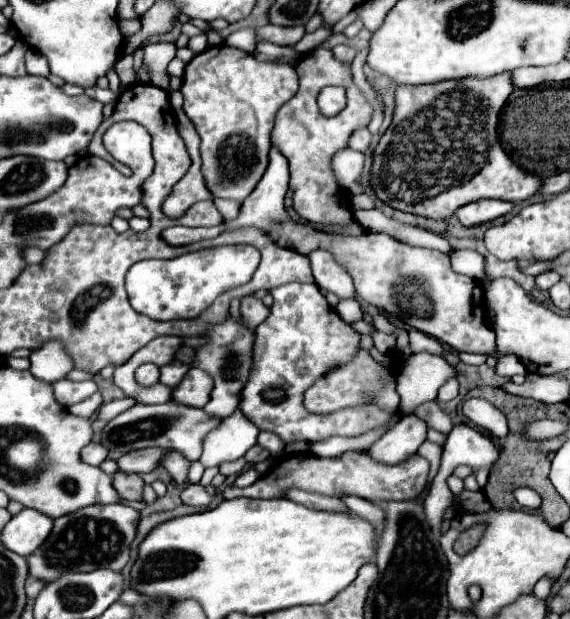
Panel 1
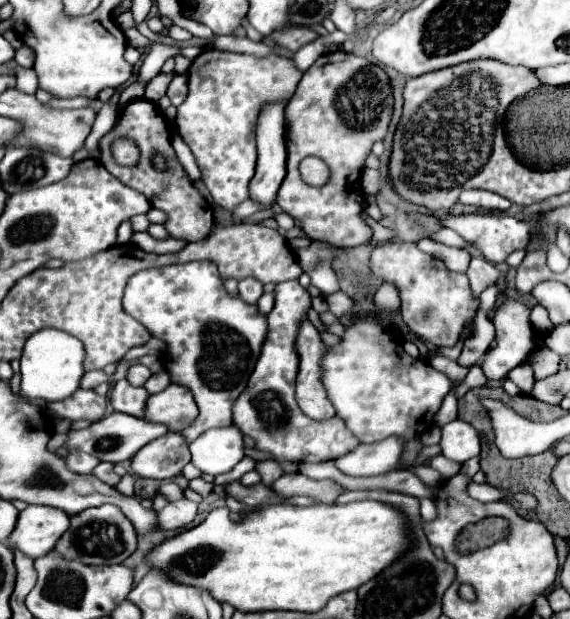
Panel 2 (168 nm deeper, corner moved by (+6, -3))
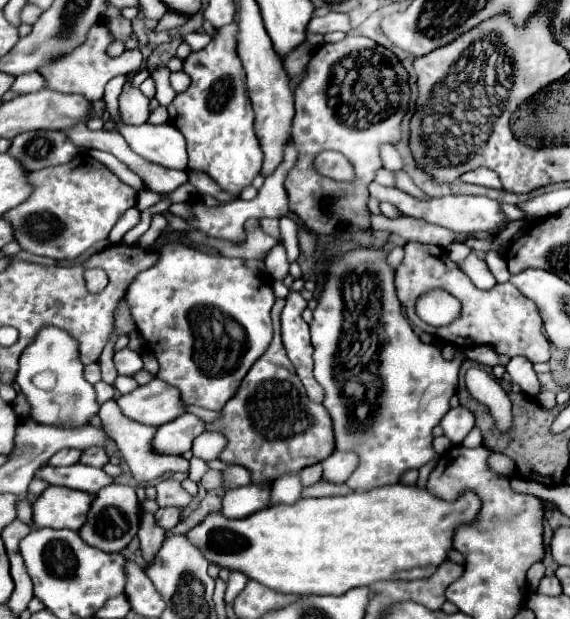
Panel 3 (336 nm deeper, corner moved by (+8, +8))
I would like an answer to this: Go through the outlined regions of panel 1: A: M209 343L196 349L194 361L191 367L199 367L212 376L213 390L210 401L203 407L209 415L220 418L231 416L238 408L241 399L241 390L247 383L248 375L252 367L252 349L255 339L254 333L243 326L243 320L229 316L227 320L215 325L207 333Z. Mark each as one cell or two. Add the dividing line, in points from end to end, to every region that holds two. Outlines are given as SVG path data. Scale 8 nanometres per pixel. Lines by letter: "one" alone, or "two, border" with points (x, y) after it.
A: one

